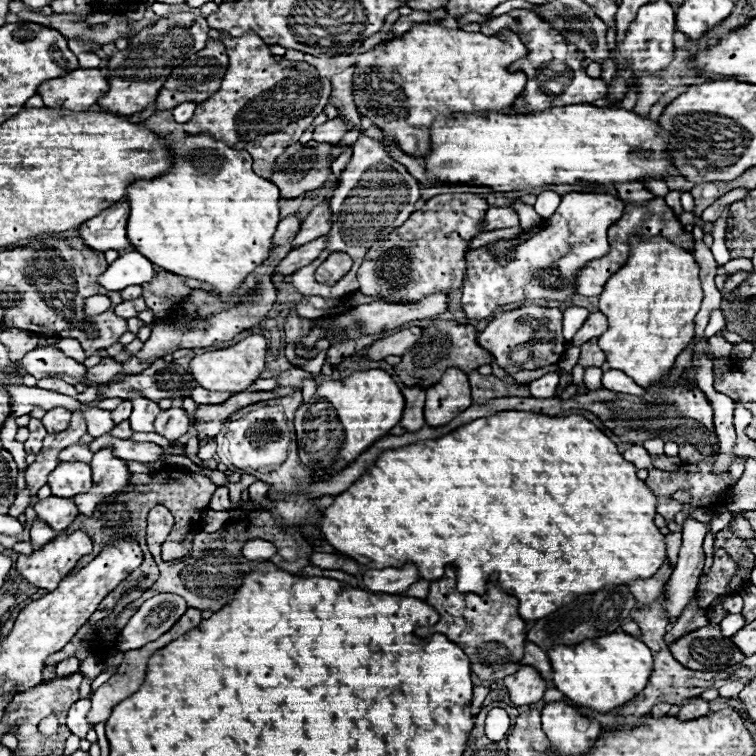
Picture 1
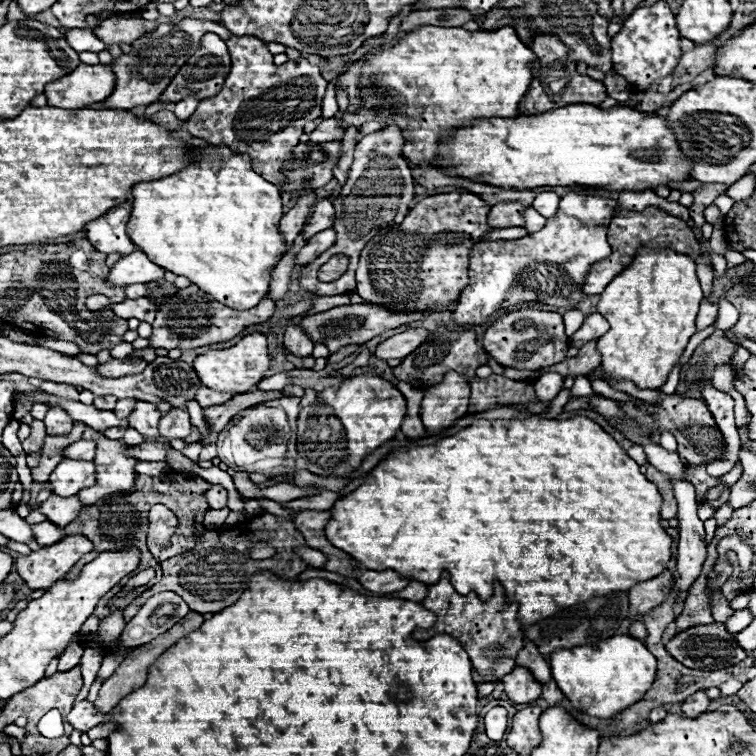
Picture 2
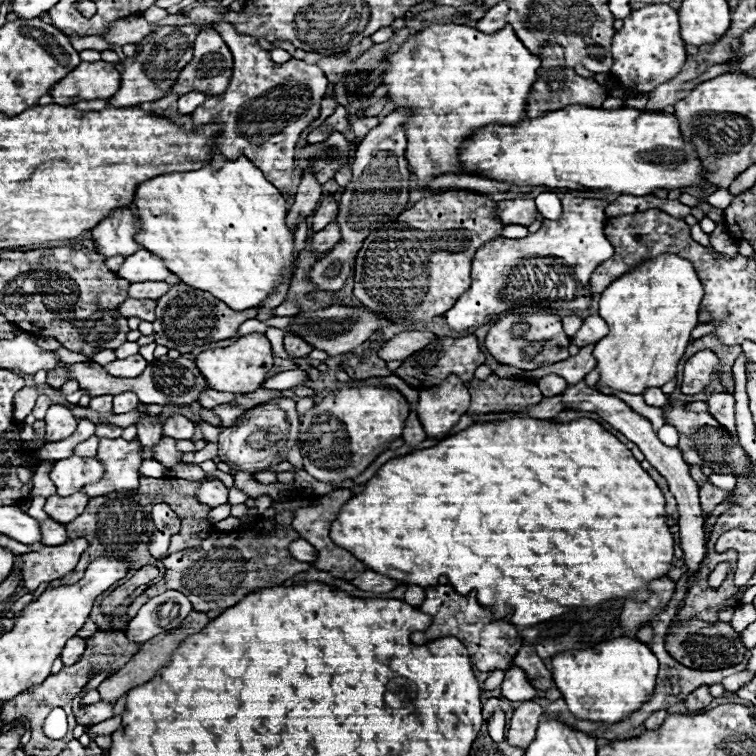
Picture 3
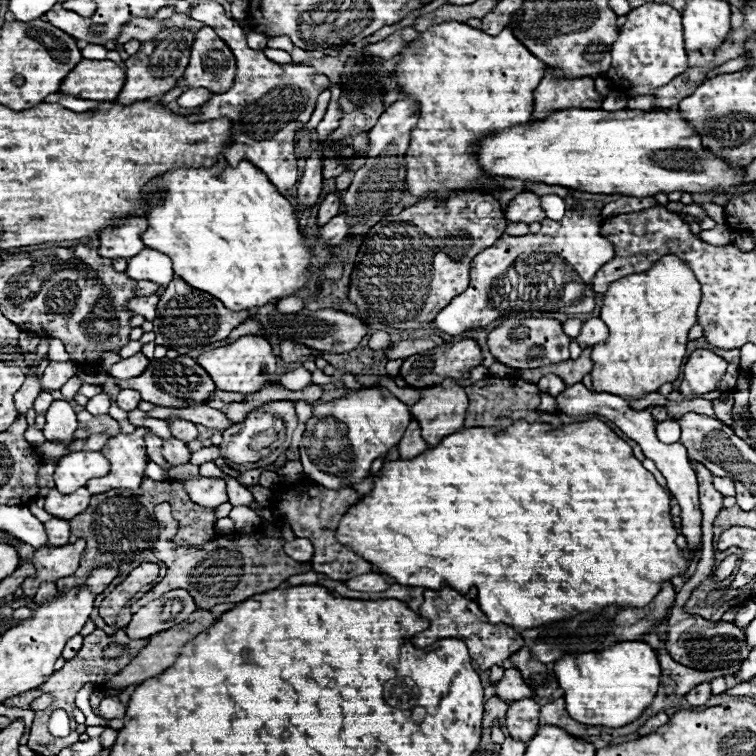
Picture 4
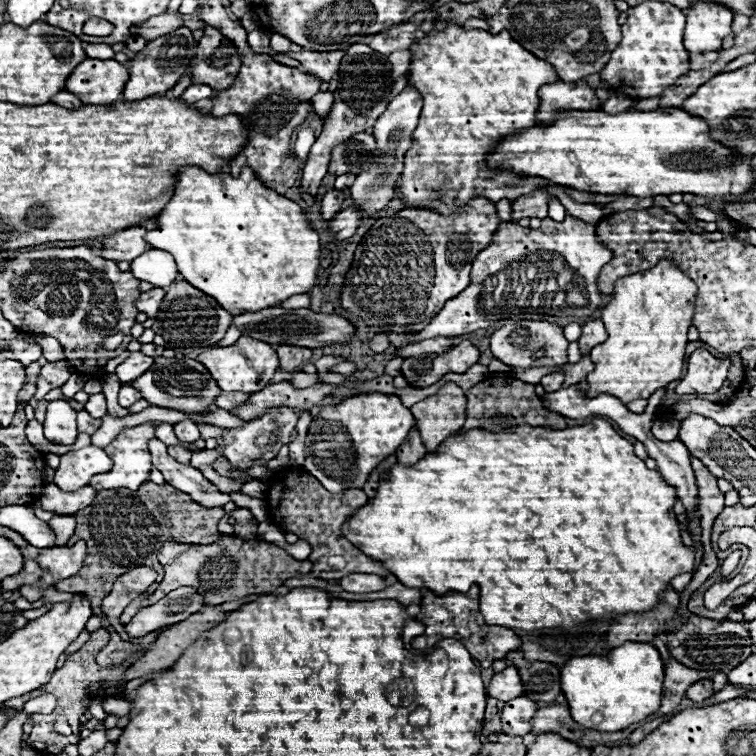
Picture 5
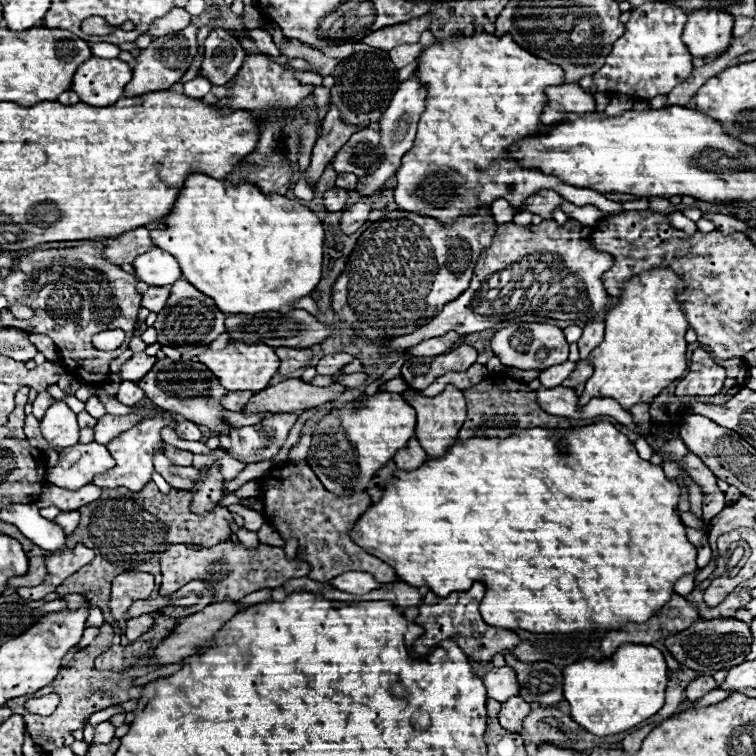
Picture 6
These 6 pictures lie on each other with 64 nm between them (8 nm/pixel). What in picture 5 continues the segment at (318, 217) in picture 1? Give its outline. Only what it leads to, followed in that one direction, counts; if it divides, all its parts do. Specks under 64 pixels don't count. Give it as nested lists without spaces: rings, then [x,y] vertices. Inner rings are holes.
[[[336,188],[328,190],[328,192],[322,196],[322,216],[324,216],[326,220],[334,218],[334,216],[340,212],[342,202],[344,202],[344,192],[342,192],[342,190],[336,190]]]

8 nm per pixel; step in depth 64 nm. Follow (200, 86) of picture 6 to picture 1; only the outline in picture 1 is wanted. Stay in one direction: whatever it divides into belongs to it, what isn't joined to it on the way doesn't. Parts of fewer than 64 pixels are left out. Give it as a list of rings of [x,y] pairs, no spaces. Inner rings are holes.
[[[184,102],[184,104],[178,104],[178,106],[172,110],[172,114],[174,114],[174,120],[176,120],[178,124],[184,124],[184,122],[188,122],[188,120],[192,118],[194,110],[196,110],[196,104],[194,104],[194,102]]]

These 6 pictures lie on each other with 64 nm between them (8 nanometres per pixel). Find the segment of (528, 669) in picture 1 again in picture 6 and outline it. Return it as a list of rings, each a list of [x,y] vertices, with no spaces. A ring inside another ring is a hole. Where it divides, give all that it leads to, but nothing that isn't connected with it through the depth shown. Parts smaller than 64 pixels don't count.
[[[502,666],[502,668],[492,668],[488,674],[482,676],[482,682],[486,686],[486,694],[492,700],[506,702],[508,698],[518,694],[518,682],[516,674],[512,668]]]

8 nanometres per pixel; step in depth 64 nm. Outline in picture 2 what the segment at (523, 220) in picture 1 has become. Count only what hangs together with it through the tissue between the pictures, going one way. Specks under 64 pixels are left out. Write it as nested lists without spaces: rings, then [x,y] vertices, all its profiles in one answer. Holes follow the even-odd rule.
[[[528,208],[528,210],[526,210],[526,224],[524,224],[524,228],[526,228],[528,232],[540,230],[544,224],[546,224],[546,218],[540,216],[534,208]]]

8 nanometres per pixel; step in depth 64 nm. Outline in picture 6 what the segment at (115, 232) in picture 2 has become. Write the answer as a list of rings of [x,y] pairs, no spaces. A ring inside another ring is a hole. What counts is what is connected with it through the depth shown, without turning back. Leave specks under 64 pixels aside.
[[[136,228],[132,232],[124,232],[114,238],[106,238],[104,258],[108,258],[112,264],[132,264],[140,254],[148,252],[154,244],[150,242],[150,228]]]

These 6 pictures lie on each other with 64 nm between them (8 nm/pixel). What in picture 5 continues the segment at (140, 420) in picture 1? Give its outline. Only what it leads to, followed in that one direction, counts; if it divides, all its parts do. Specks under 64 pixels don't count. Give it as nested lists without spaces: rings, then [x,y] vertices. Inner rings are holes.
[[[150,440],[150,454],[152,454],[152,464],[164,474],[166,482],[190,494],[194,502],[206,508],[216,508],[232,502],[232,498],[228,494],[222,494],[214,484],[210,484],[200,470],[178,464],[172,456],[168,456],[166,444],[162,444],[160,440]]]

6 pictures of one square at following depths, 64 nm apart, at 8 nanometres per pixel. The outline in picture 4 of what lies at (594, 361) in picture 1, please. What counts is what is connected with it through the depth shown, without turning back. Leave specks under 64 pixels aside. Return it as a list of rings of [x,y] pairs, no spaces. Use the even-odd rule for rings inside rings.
[[[590,348],[582,350],[580,358],[578,360],[566,360],[562,364],[556,364],[556,366],[544,366],[540,368],[535,368],[533,370],[516,370],[516,374],[520,378],[525,378],[525,380],[532,381],[537,384],[540,378],[546,376],[546,374],[556,374],[564,380],[566,386],[572,386],[572,384],[578,384],[582,382],[582,378],[586,374],[590,374],[592,370],[592,360],[590,360]]]

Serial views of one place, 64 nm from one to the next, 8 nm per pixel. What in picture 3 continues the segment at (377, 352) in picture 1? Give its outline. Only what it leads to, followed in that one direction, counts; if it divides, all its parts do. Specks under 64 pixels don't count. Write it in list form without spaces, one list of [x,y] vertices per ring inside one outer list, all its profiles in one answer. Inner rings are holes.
[[[418,330],[402,332],[402,334],[394,336],[392,340],[388,340],[386,344],[382,344],[378,354],[386,362],[390,362],[390,360],[406,360],[414,352],[426,348],[432,340],[434,340],[432,332],[418,332]]]

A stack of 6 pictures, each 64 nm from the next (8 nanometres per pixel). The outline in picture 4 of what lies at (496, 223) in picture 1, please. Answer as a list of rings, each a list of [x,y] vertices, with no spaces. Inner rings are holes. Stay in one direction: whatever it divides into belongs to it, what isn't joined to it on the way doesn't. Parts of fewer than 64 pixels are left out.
[[[520,192],[506,208],[506,216],[508,222],[542,222],[544,210],[540,208],[540,196],[536,196],[534,192]]]

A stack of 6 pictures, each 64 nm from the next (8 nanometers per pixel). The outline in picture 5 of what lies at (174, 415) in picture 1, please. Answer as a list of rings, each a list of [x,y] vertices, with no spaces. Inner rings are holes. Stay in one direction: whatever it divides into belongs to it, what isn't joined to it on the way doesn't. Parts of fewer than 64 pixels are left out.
[[[184,420],[184,422],[174,424],[174,432],[182,442],[196,442],[200,438],[198,424],[192,422],[192,420]]]

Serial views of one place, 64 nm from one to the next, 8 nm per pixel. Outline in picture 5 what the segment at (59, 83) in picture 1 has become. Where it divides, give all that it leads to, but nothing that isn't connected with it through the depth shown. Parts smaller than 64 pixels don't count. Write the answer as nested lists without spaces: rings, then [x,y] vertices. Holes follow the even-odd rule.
[[[84,60],[84,64],[78,64],[76,72],[66,80],[66,90],[76,94],[84,104],[114,104],[122,96],[122,88],[128,82],[128,68],[116,60]]]

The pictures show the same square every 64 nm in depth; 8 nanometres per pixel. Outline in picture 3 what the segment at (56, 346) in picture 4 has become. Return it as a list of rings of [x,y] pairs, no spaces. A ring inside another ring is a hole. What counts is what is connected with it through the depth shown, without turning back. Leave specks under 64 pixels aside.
[[[56,348],[54,350],[56,352],[56,356],[64,362],[64,364],[74,364],[74,362],[89,362],[91,359],[85,357],[83,354],[74,354],[74,352],[70,352],[70,350],[66,350],[66,348]]]

